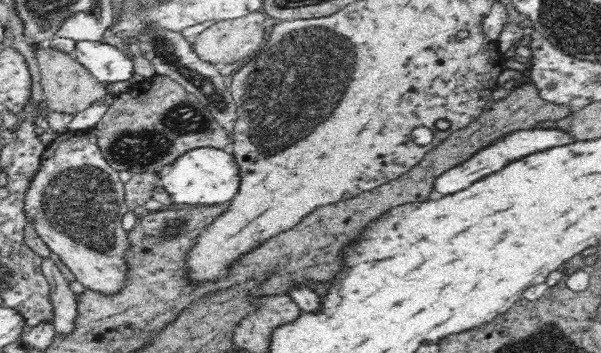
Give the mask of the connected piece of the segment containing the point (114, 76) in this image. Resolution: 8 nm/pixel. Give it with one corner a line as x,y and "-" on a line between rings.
100,41
77,42
72,54
98,81
108,87
114,82
125,82
133,78
133,60
109,44

